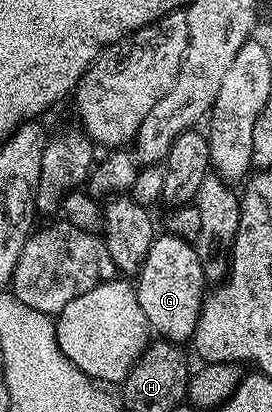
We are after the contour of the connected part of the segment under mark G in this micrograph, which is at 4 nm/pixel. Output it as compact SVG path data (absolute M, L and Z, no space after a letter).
M171 235L157 236L146 255L146 263L142 263L135 278L134 288L138 303L142 303L142 311L146 311L148 328L157 338L177 343L191 342L206 296L202 263L198 263L196 246L191 240Z

